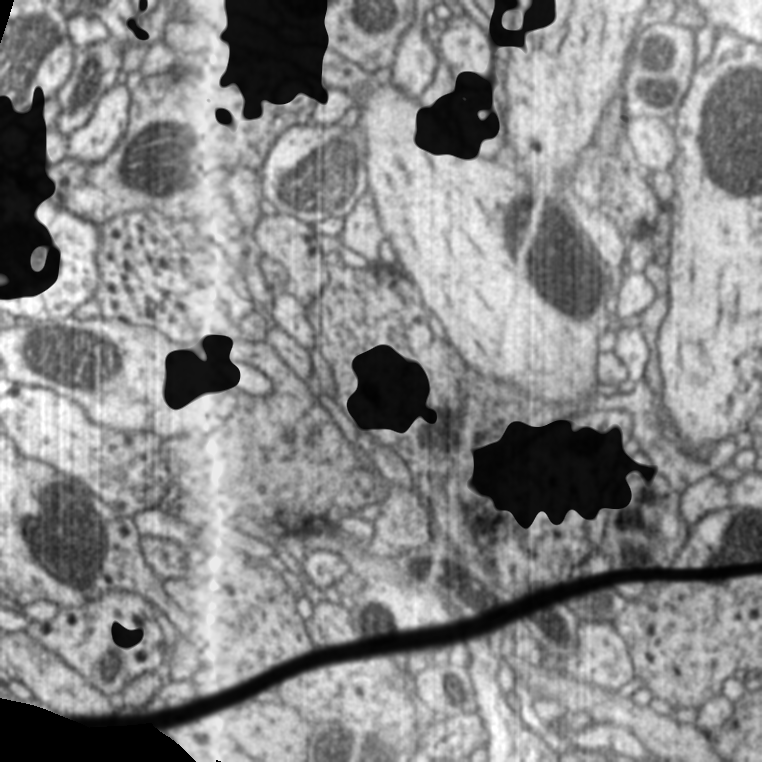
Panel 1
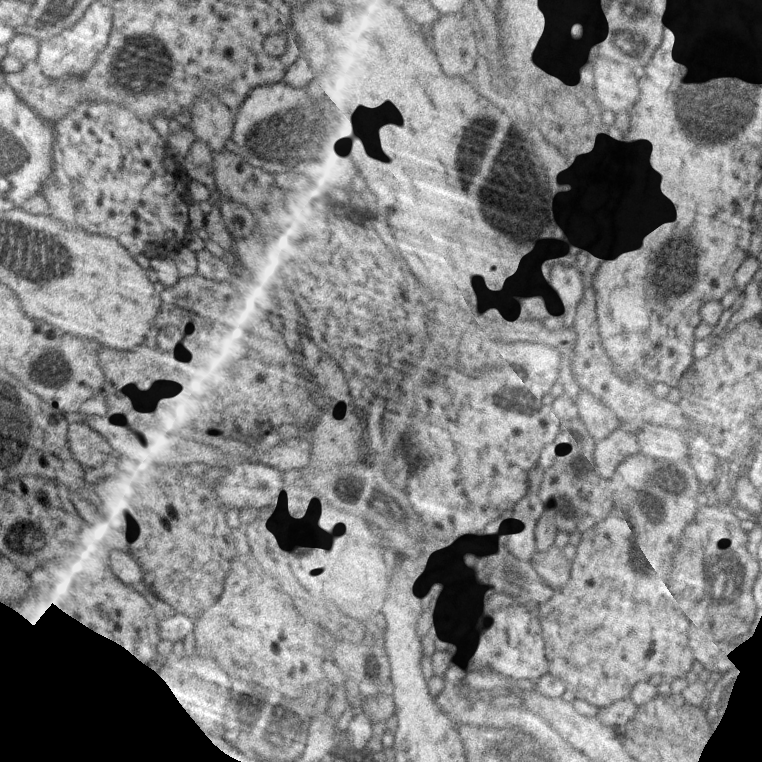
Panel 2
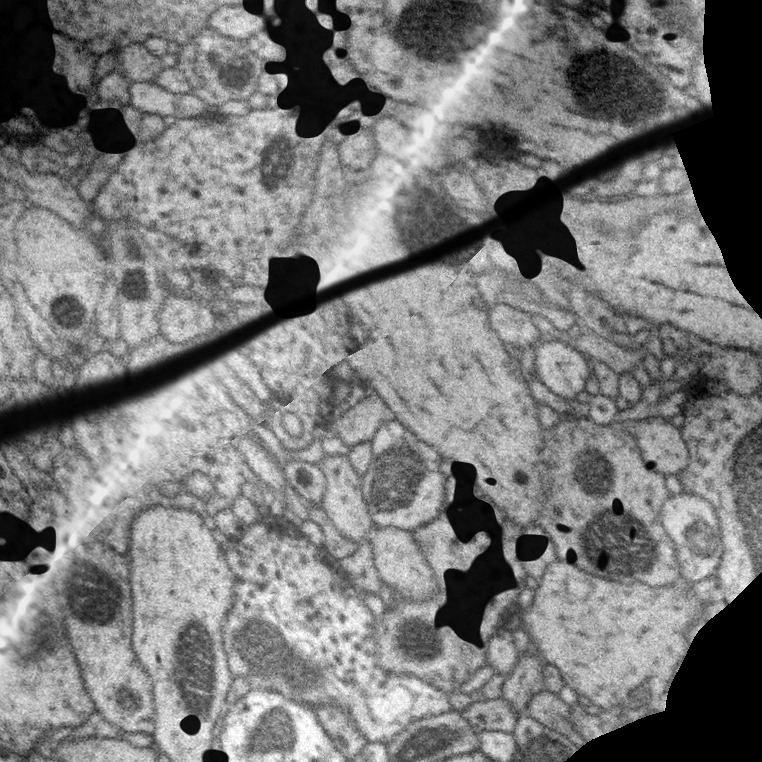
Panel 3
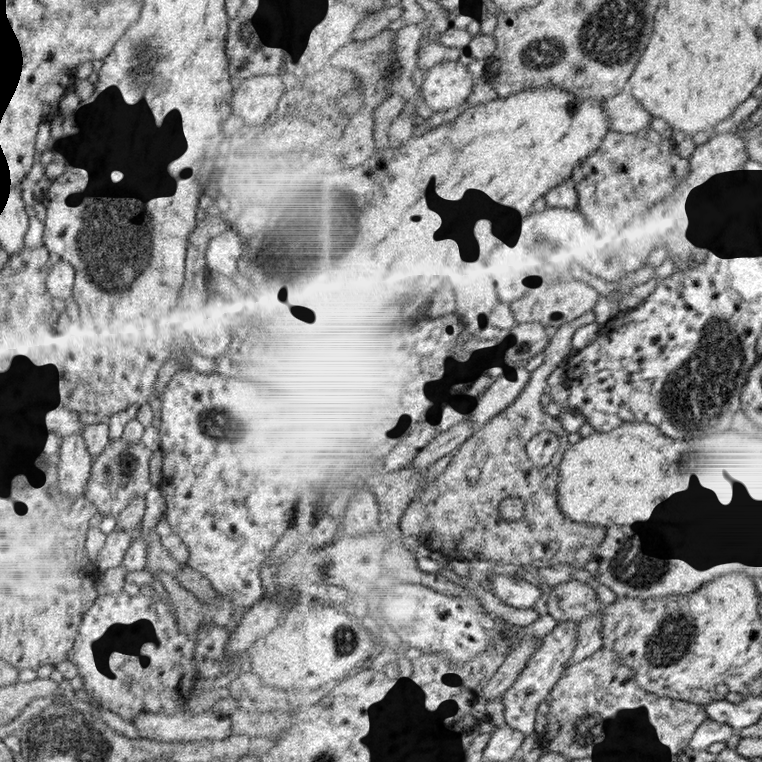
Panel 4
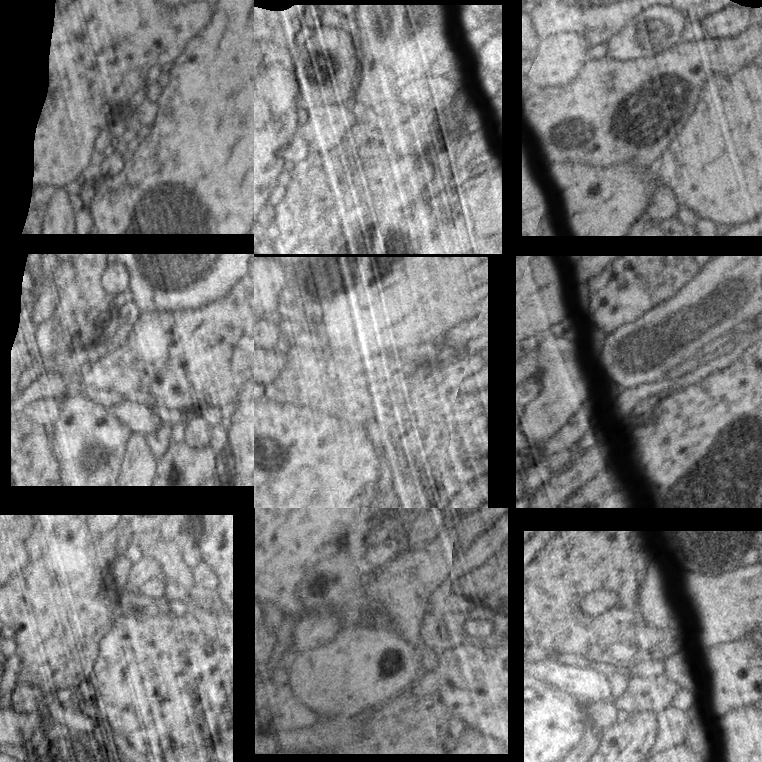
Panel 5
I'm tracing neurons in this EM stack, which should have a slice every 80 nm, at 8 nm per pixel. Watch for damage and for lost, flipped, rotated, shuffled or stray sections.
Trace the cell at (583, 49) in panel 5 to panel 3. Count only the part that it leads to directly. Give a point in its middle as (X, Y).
(663, 446)

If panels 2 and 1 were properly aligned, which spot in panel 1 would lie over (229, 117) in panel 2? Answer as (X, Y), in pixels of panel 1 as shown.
(255, 172)

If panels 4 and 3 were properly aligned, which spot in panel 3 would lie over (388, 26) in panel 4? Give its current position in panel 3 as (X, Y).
(615, 312)

